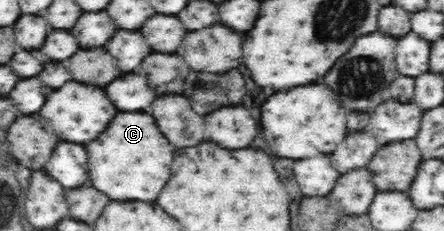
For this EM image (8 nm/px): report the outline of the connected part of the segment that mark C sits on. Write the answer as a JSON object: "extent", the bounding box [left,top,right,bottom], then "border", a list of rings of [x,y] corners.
{"extent":[85,113,175,201],"border":[[[119,113],[95,141],[89,141],[85,145],[85,149],[89,153],[93,187],[97,187],[101,193],[109,195],[115,201],[155,201],[171,177],[175,147],[163,137],[159,127],[155,125],[155,119],[149,113]]]}

